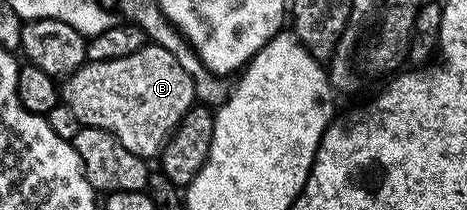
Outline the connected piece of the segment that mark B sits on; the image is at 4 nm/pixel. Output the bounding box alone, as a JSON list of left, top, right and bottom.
[61,43,197,159]

